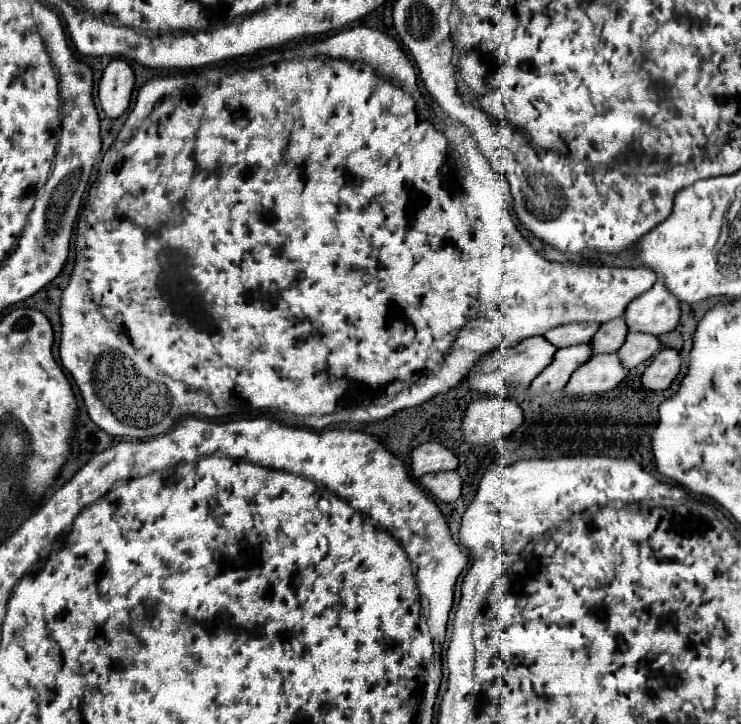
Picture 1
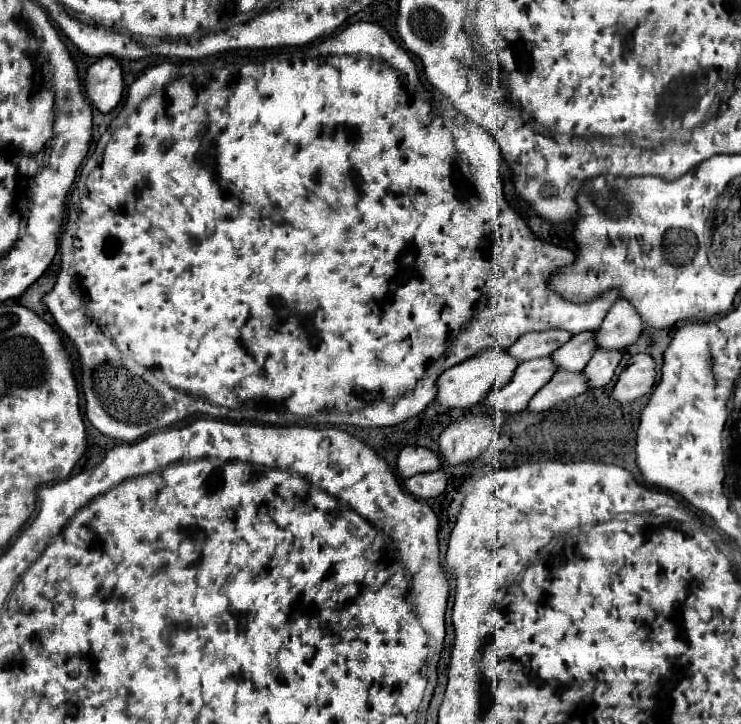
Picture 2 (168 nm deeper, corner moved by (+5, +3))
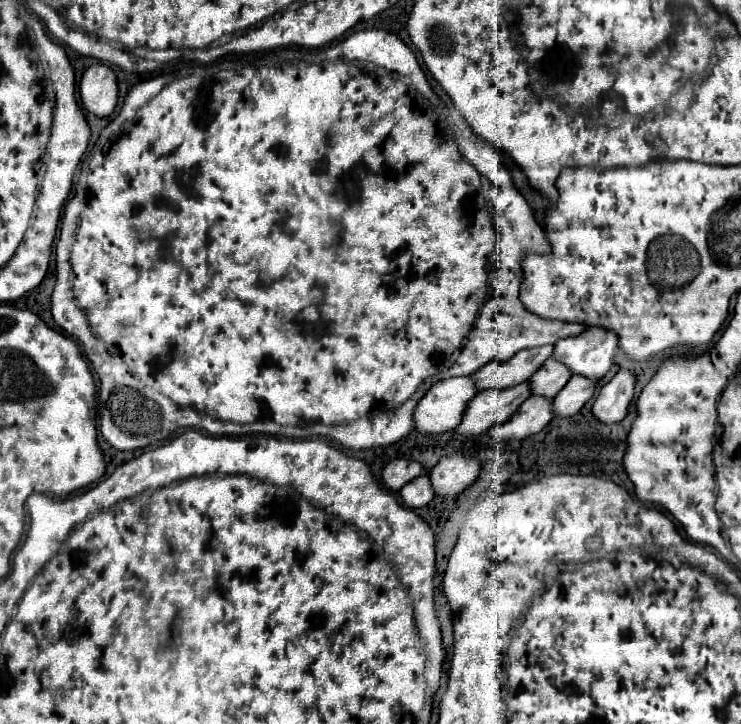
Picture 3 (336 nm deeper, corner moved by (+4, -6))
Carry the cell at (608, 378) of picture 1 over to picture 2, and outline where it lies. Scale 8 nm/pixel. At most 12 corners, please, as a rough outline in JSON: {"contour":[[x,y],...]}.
{"contour":[[558,371],[528,409],[546,411],[586,393],[584,373]]}

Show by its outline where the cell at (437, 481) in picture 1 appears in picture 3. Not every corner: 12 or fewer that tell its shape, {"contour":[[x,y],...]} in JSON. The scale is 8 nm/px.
{"contour":[[417,476],[399,490],[409,508],[427,506],[435,494],[429,476]]}

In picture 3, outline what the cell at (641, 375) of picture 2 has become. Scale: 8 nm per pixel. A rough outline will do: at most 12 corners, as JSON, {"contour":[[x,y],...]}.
{"contour":[[619,370],[599,390],[593,416],[621,422],[633,398],[633,374]]}

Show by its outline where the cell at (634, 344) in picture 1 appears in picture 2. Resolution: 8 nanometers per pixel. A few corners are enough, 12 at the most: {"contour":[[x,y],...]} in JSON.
{"contour":[[598,351],[584,373],[592,387],[608,385],[622,351]]}

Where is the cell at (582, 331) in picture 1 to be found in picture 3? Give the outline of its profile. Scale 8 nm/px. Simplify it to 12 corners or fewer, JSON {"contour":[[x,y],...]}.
{"contour":[[553,346],[527,348],[507,362],[491,360],[471,378],[477,390],[529,380]]}

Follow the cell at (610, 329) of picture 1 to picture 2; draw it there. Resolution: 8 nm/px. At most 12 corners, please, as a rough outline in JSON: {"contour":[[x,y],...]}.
{"contour":[[594,331],[572,335],[554,351],[560,369],[582,371],[592,359]]}

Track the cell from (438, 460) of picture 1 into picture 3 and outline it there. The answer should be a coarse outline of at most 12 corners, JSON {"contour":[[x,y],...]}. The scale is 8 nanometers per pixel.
{"contour":[[395,458],[381,472],[383,486],[399,492],[425,474],[415,460]]}

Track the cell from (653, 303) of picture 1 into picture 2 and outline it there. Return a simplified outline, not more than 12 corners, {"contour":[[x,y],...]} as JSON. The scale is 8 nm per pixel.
{"contour":[[618,299],[598,327],[604,349],[624,349],[644,327],[626,299]]}

